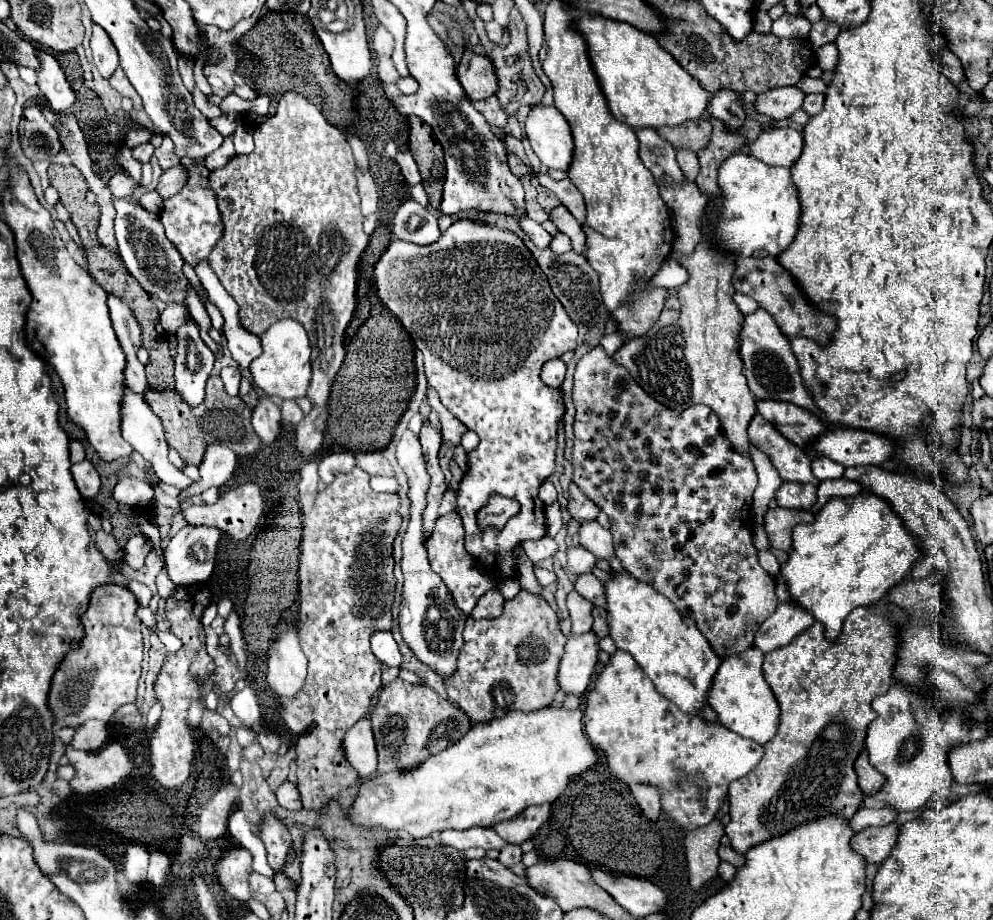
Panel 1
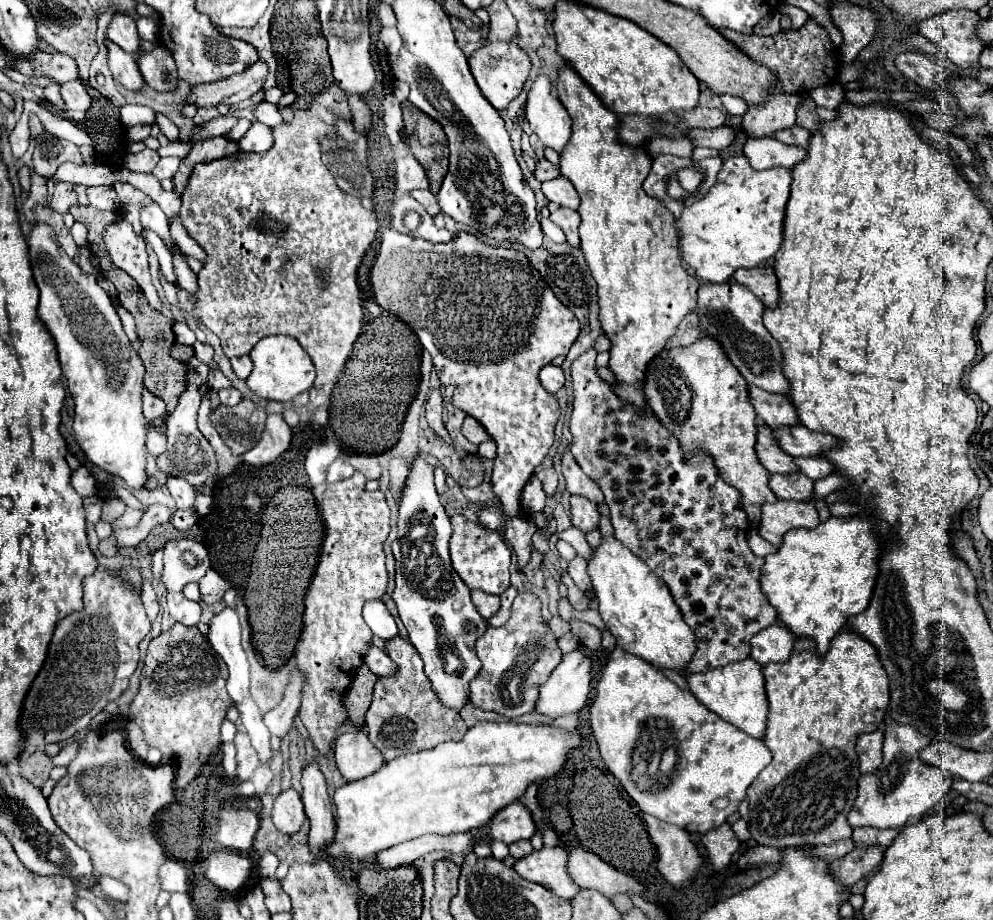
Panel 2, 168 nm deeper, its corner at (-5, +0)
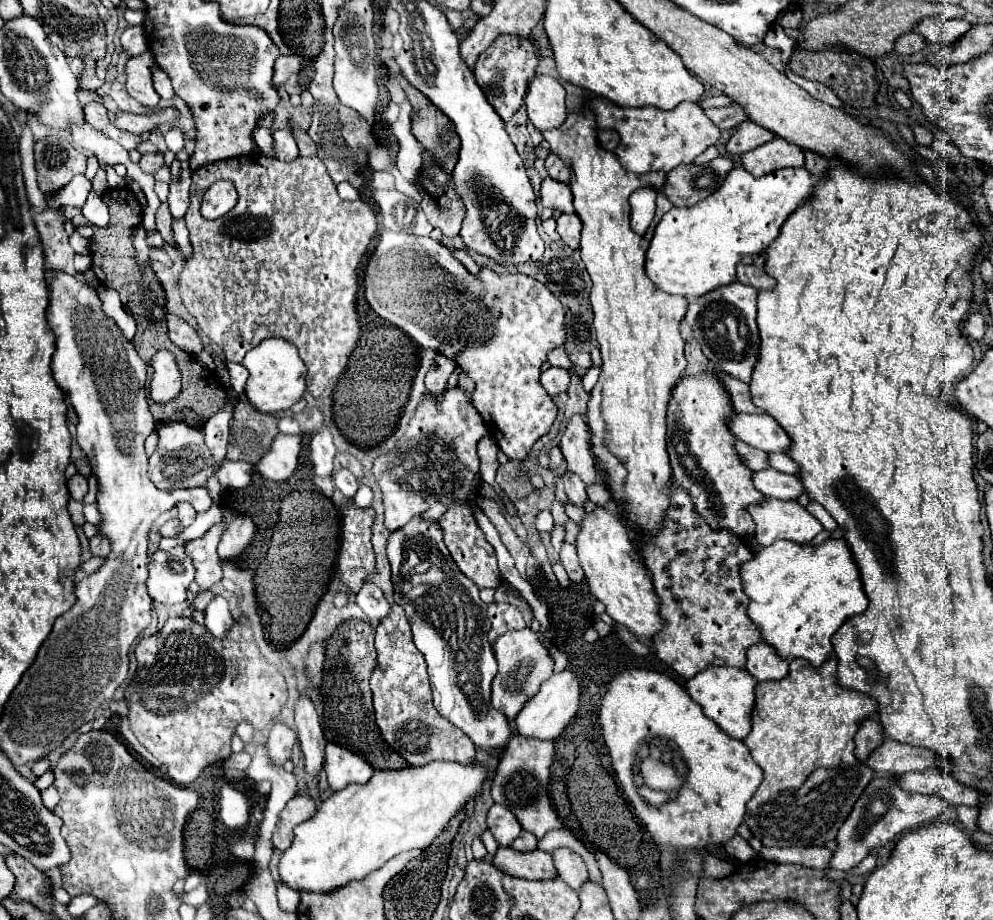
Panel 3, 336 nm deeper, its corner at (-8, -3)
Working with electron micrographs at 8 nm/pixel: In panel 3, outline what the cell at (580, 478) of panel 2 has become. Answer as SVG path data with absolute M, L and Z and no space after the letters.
M574 415L568 421L568 427L562 435L560 451L566 459L566 471L578 475L586 485L598 483L598 475L594 469L594 457L590 455L590 435L588 425L582 415Z

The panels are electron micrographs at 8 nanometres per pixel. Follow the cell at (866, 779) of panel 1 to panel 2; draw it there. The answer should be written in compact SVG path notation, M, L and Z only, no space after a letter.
M875 730L875 732L867 732L867 734L859 734L857 736L857 756L859 756L859 762L861 762L861 772L867 774L867 772L875 772L881 764L881 758L883 758L883 730Z

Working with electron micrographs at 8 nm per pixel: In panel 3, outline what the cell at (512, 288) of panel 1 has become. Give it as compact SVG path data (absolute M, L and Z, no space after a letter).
M384 229L384 231L380 233L380 243L378 243L378 247L374 249L374 253L372 253L370 261L368 261L366 275L364 275L364 283L366 283L366 285L364 285L366 299L370 301L370 305L374 303L374 305L372 305L374 311L376 311L376 307L378 307L378 315L380 315L382 319L386 319L386 321L390 321L392 325L396 325L396 327L400 327L402 331L406 331L406 333L408 333L418 345L422 345L424 349L434 349L434 351L442 353L444 357L452 359L452 361L456 363L456 367L460 367L460 371L466 373L466 375L474 381L475 389L471 396L472 407L482 415L488 433L496 439L498 447L504 451L504 455L508 455L508 459L524 461L524 459L530 455L534 443L536 443L540 437L544 437L544 435L550 431L550 427L554 425L554 421L556 421L556 411L558 411L558 409L556 409L552 397L542 389L538 377L540 377L540 367L542 367L542 363L546 361L546 355L548 355L552 349L562 347L562 345L566 343L566 337L568 337L568 335L566 335L566 325L564 325L564 317L566 317L566 315L564 315L562 303L558 303L558 299L556 299L540 281L536 281L536 279L532 279L532 277L528 277L528 275L524 275L524 273L496 273L496 271L492 271L490 267L480 267L480 273L474 275L474 273L470 273L470 271L452 255L452 251L450 251L448 247L444 247L442 243L436 243L436 241L430 239L430 237L418 237L418 235L410 235L410 233L402 233L402 231L390 231L390 229Z

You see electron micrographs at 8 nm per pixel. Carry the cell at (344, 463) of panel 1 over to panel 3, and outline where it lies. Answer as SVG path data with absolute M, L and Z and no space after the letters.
M348 469L334 471L332 479L334 479L334 485L344 493L344 497L354 497L354 493L358 491L358 479Z

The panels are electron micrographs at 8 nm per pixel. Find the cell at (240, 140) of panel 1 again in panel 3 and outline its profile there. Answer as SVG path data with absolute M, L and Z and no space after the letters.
M272 129L274 139L274 157L280 161L292 161L298 155L296 141L290 133L290 129Z

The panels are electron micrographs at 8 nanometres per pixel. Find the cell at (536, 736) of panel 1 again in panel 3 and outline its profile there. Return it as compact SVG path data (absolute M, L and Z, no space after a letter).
M430 761L428 765L422 765L422 767L404 767L404 769L398 769L398 771L376 771L374 777L366 783L366 785L348 785L344 787L342 791L336 791L332 797L328 797L320 809L316 811L316 815L312 819L308 819L306 823L298 825L294 829L294 843L290 849L284 851L282 859L280 859L280 881L288 883L292 889L302 889L302 891L318 891L318 893L326 893L326 891L332 891L334 887L342 887L350 881L358 881L362 877L366 877L370 871L376 871L378 867L382 867L382 863L386 863L390 857L402 853L402 851L410 851L410 849L426 849L450 823L450 819L454 819L462 809L464 805L468 805L472 799L480 797L482 795L482 787L484 787L484 781L492 777L490 775L490 769L484 765L484 763L478 763L478 761L472 761L472 763L458 763L458 761Z

